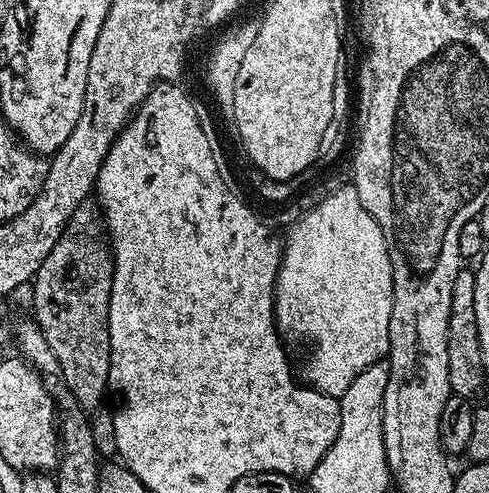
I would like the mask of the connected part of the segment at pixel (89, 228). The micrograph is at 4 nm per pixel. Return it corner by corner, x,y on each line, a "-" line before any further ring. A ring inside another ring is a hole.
83,204
69,217
69,222
62,230
55,248
51,248
47,260
43,260
39,272
31,283
34,314
32,317
43,332
51,352
55,352
55,360
59,360
61,378
67,384
71,396
75,396
75,400
86,412
101,408
106,401
113,339
109,316
113,287
113,251
102,219
94,207
93,210
89,204

